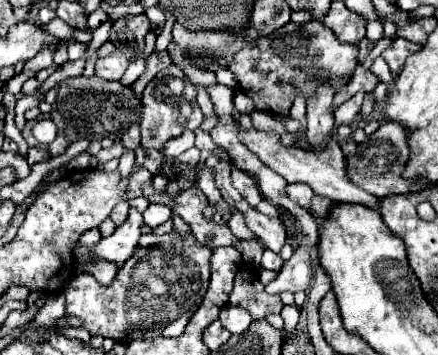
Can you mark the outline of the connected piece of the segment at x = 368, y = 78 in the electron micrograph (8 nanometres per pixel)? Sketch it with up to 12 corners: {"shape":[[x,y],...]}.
{"shape":[[368,38],[359,43],[358,66],[346,92],[335,94],[333,110],[360,90],[372,92],[379,83],[363,62]]}

